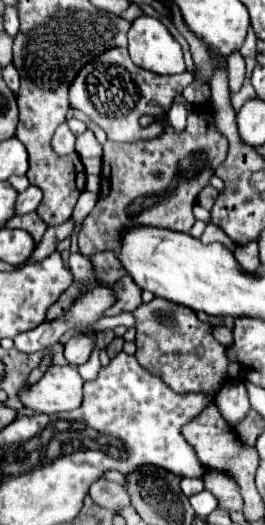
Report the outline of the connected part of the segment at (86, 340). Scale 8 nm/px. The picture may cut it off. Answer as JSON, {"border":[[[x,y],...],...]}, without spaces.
{"border":[[[96,333],[94,335],[74,335],[64,347],[64,357],[68,359],[70,365],[78,367],[88,361],[94,347],[96,347]]]}

